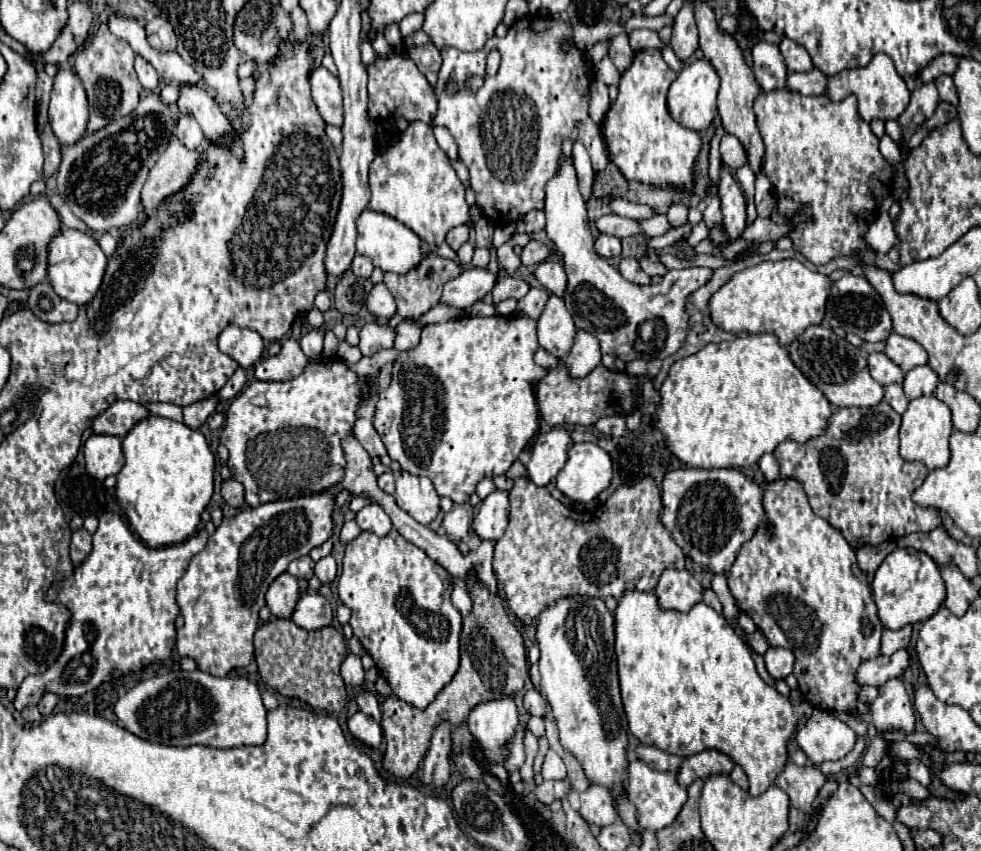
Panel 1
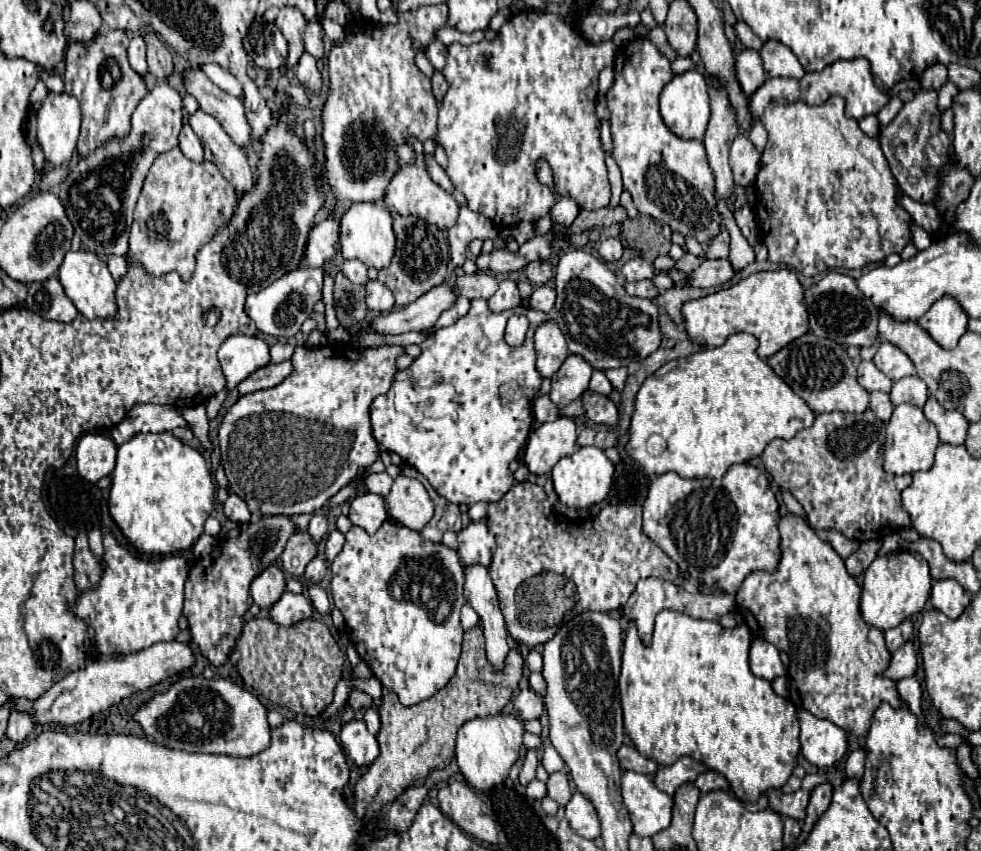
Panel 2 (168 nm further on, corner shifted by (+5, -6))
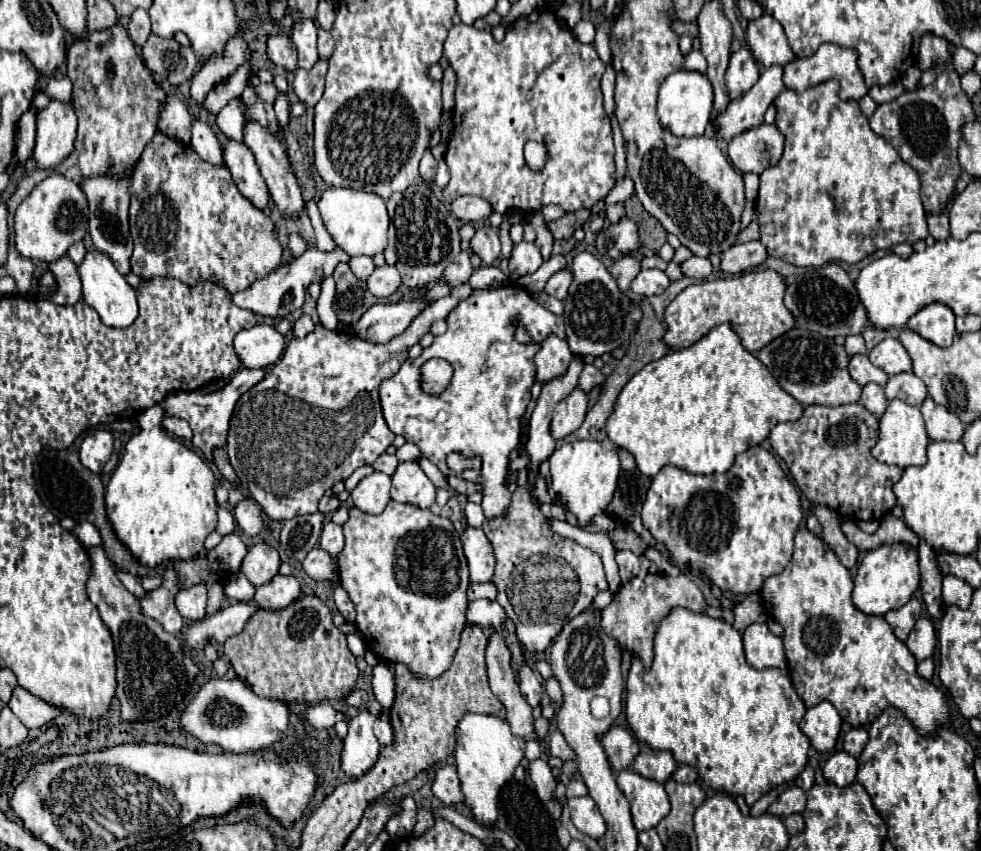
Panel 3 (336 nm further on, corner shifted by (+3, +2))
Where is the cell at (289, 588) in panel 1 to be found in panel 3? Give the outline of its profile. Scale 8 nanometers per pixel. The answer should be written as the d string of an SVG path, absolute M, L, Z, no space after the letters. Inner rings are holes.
M255 544L243 558L241 570L253 586L265 586L279 574L279 552L269 544Z

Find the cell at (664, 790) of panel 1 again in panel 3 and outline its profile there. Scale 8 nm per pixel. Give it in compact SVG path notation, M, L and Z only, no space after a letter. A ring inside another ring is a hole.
M631 768L617 772L617 784L631 804L635 828L649 830L655 828L669 814L669 800L663 784L643 778Z

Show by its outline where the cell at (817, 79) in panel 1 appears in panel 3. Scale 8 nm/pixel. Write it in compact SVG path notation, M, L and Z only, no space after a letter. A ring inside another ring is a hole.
M783 66L765 68L761 72L761 78L741 98L729 102L723 120L719 120L719 124L723 124L723 132L719 132L717 140L729 142L731 136L759 126L769 104L773 104L775 96L779 96L779 92L783 90Z

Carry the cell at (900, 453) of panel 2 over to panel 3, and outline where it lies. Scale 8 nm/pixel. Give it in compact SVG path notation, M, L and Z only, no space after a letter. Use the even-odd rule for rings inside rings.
M891 400L885 414L879 420L879 440L871 450L873 456L883 464L895 464L901 468L907 466L923 466L927 462L927 446L929 436L925 430L925 420L917 406L911 406L903 400Z

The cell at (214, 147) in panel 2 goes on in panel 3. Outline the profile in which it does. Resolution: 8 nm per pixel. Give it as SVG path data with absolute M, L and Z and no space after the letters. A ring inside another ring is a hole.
M227 140L227 144L223 144L223 162L229 168L239 192L247 200L251 200L251 204L263 210L269 200L269 190L263 184L263 176L259 176L259 166L255 164L251 152L247 152L247 146L237 140Z

